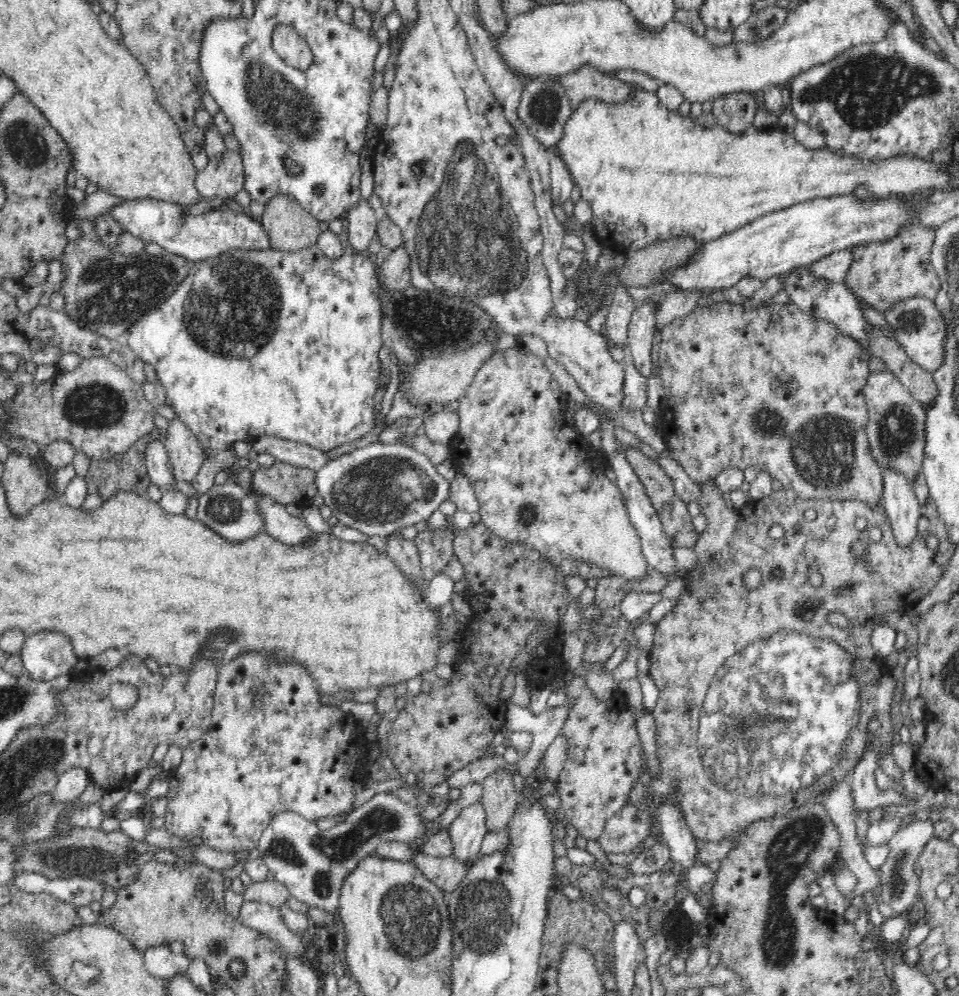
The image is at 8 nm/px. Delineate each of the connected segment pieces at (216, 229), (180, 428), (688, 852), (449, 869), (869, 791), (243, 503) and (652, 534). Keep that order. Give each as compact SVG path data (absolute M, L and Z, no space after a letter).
M142 198L122 201L107 214L124 231L130 231L131 235L145 243L156 243L164 253L175 254L190 261L201 261L233 249L270 249L270 239L260 219L253 218L247 211L238 214L230 210L212 209L204 214L188 213L182 217L180 205Z
M176 418L169 422L164 443L176 481L191 482L205 460L201 442Z
M664 800L658 804L658 822L664 837L664 843L669 847L671 861L677 861L687 871L697 865L699 850L696 839L690 833L680 809L675 800Z
M419 853L413 858L412 863L444 894L449 894L457 889L458 884L464 881L470 865L459 862L452 855L450 857L432 857Z
M876 739L873 740L871 747L868 747L850 774L850 784L852 785L852 801L854 801L856 811L871 811L878 805L890 805L897 803L899 796L894 792L883 792L876 785L874 772L878 765L879 752L876 749Z
M217 481L208 492L200 494L198 499L196 518L228 541L241 543L258 533L264 533L263 518L259 513L256 497L250 496L236 483L221 484Z
M621 448L619 451L608 456L606 461L616 473L615 484L623 494L623 500L625 500L629 519L640 535L641 549L645 559L647 560L649 568L654 569L654 571L658 571L658 573L668 575L670 580L672 577L675 578L678 566L676 566L676 561L674 559L674 548L671 545L671 540L665 535L661 517L654 508L654 505L650 502L642 482L634 473L630 462L628 462L628 459L626 459L625 450Z

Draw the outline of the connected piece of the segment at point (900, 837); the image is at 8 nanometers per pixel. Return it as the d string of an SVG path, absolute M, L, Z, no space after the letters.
M929 820L908 823L903 825L888 842L890 852L885 864L879 869L881 883L876 895L879 903L892 908L894 914L908 910L919 898L920 880L915 870L923 849L926 849L928 842L934 837L933 825Z

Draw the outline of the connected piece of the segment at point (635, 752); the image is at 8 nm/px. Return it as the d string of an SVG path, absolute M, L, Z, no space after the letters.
M584 673L574 674L568 684L570 694L567 703L572 703L572 706L570 706L566 722L562 724L562 730L560 730L560 734L567 738L567 758L555 785L566 822L576 828L584 838L598 840L609 818L620 812L629 801L628 795L632 790L632 784L638 780L646 757L635 729L634 710L625 699L623 691L617 690L615 695L607 701L600 701L586 687L583 675Z

